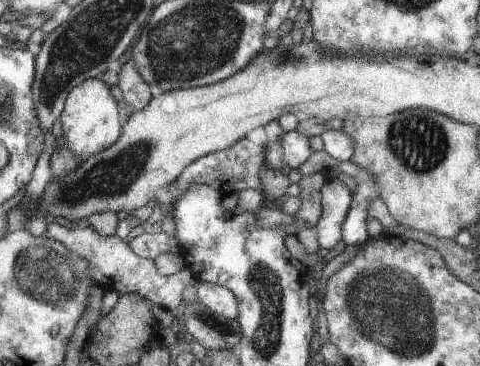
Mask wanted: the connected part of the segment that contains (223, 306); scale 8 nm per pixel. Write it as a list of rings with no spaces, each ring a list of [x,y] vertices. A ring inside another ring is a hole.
[[[209,282],[196,284],[198,300],[204,310],[217,313],[225,319],[236,320],[238,317],[238,302],[235,295],[225,287]]]

